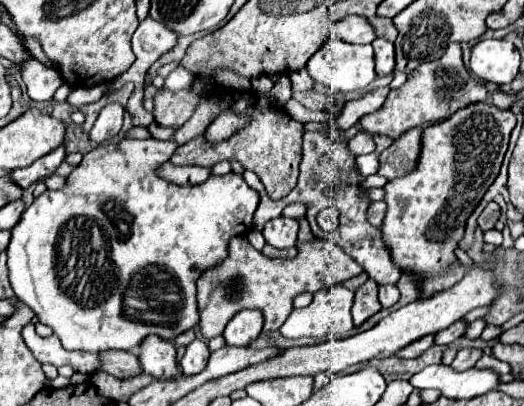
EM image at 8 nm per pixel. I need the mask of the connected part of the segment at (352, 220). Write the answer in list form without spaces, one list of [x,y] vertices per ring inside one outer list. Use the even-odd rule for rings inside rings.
[[[329,104],[324,110],[329,114],[327,124],[333,129],[332,134],[327,132],[305,132],[305,138],[303,138],[303,160],[301,160],[301,174],[299,174],[299,182],[287,196],[279,200],[271,200],[261,184],[261,180],[257,178],[257,174],[245,170],[243,178],[245,182],[259,192],[259,208],[255,210],[255,230],[263,230],[263,226],[281,216],[283,209],[295,202],[303,202],[307,206],[307,220],[311,224],[311,232],[315,236],[323,236],[331,242],[335,242],[337,246],[341,246],[357,264],[361,264],[365,268],[365,272],[369,274],[369,278],[373,278],[377,284],[397,284],[399,276],[401,276],[401,268],[397,268],[393,264],[393,258],[391,258],[391,252],[385,244],[385,240],[381,238],[381,230],[379,228],[373,228],[369,222],[367,222],[367,208],[371,204],[371,200],[365,196],[365,186],[363,186],[363,180],[365,176],[361,176],[357,172],[357,166],[355,166],[355,154],[347,150],[347,140],[343,138],[343,130],[339,130],[337,126],[337,118],[341,114],[341,108],[337,104]],[[323,188],[337,188],[337,198],[333,200],[335,208],[339,210],[339,228],[331,234],[323,232],[321,226],[317,224],[317,212],[327,208],[323,206]]]

